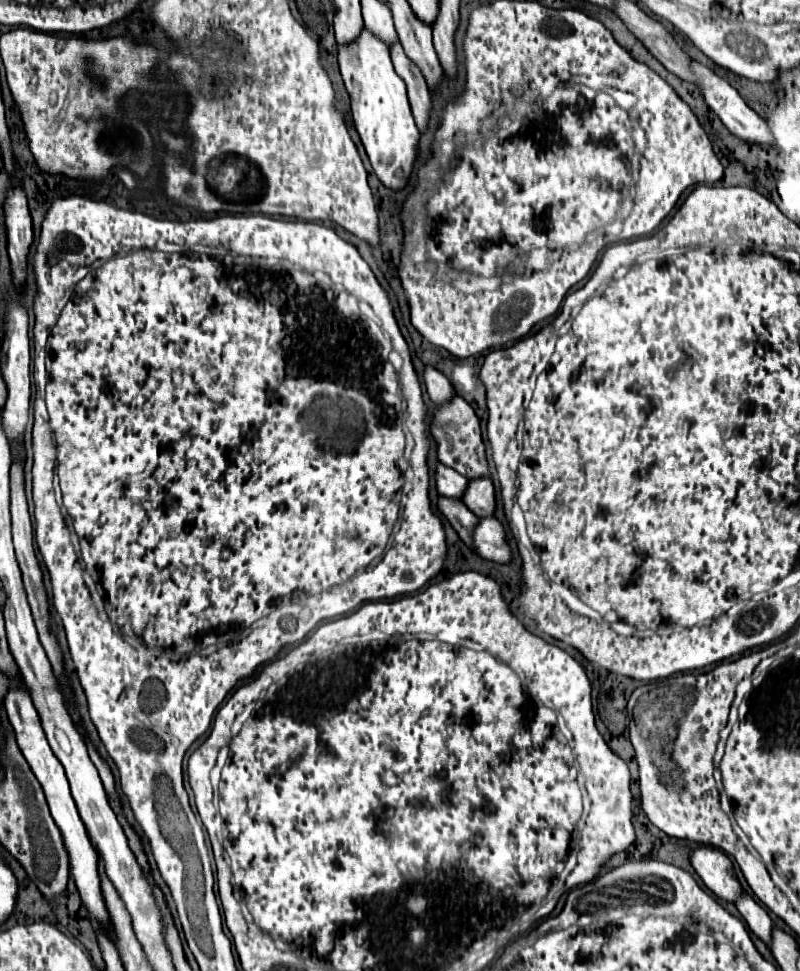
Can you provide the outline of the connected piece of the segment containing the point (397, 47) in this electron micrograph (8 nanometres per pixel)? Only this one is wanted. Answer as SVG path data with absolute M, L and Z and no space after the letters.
M399 42L393 44L393 48L391 48L391 60L393 60L395 72L407 84L407 94L409 94L409 104L411 104L411 110L415 116L415 124L417 124L419 132L425 132L429 126L431 110L433 110L425 78L423 78L421 70L405 56L403 46Z

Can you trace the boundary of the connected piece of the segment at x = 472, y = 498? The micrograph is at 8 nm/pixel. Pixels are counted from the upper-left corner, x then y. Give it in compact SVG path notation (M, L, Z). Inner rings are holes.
M489 478L485 480L471 480L467 492L463 496L465 506L481 518L489 518L495 514L495 488Z

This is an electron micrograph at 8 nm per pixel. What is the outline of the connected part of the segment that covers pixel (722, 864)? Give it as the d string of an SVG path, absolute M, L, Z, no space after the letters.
M701 846L691 854L691 864L701 876L705 886L721 900L735 904L743 896L743 888L737 880L733 862L711 846Z

